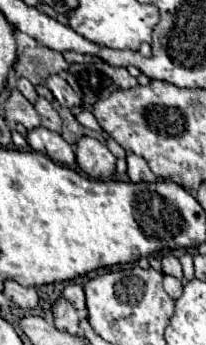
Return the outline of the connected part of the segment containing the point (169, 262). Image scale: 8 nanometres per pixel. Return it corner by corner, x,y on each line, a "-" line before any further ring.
173,255
163,257
161,267
163,267
163,273
165,273
165,275
173,275
173,277
177,277
177,279
183,277
183,273
181,273
181,263
179,263
179,259
173,257

